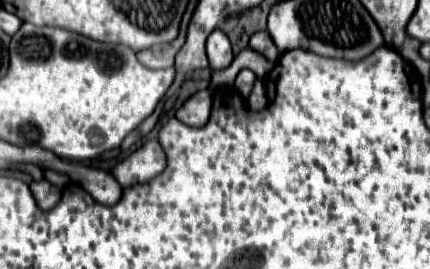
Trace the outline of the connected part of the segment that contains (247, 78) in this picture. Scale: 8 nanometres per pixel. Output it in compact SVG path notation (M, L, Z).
M241 70L235 79L235 88L247 98L253 88L253 82L255 82L255 74L251 70Z

